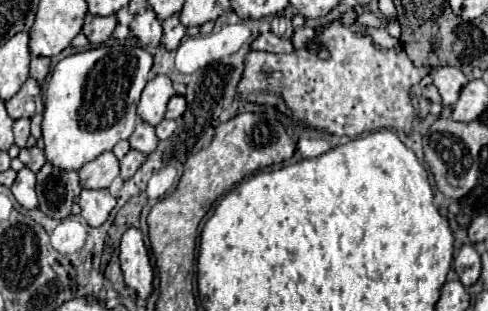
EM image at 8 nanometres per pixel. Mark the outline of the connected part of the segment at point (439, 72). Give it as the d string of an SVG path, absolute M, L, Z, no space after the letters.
M436 67L430 75L442 95L442 105L448 105L448 107L454 107L460 91L470 83L468 77L456 67Z

